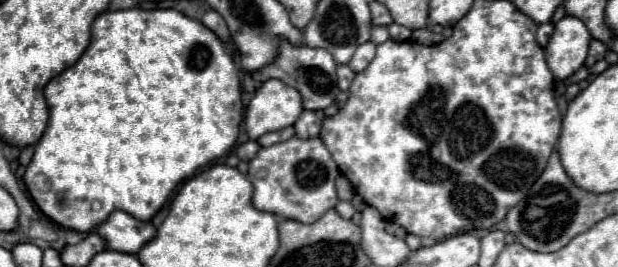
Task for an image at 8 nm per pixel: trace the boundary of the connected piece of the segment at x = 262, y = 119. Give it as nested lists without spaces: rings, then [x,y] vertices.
[[[266,80],[246,108],[246,134],[250,140],[258,140],[262,134],[292,126],[302,110],[302,98],[298,90],[280,80]]]

